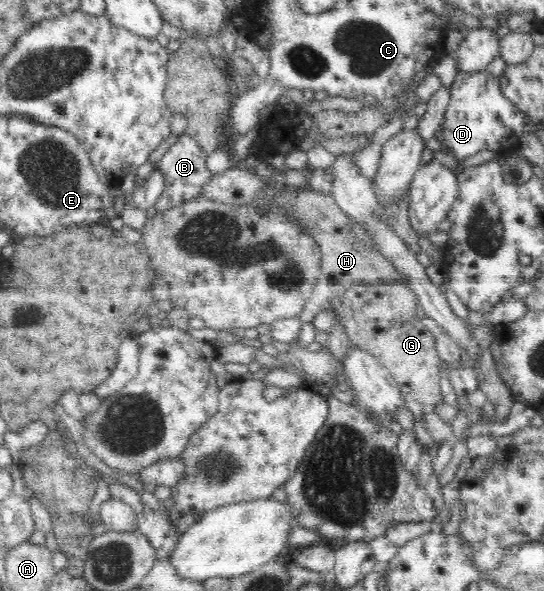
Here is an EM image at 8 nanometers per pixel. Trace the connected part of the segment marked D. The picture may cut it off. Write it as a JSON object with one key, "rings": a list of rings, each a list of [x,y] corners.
{"rings":[[[487,68],[474,73],[458,71],[450,91],[451,98],[440,127],[440,151],[453,156],[458,165],[461,160],[471,158],[481,150],[497,152],[505,144],[513,146],[523,136],[527,116],[502,95],[498,77]]]}

